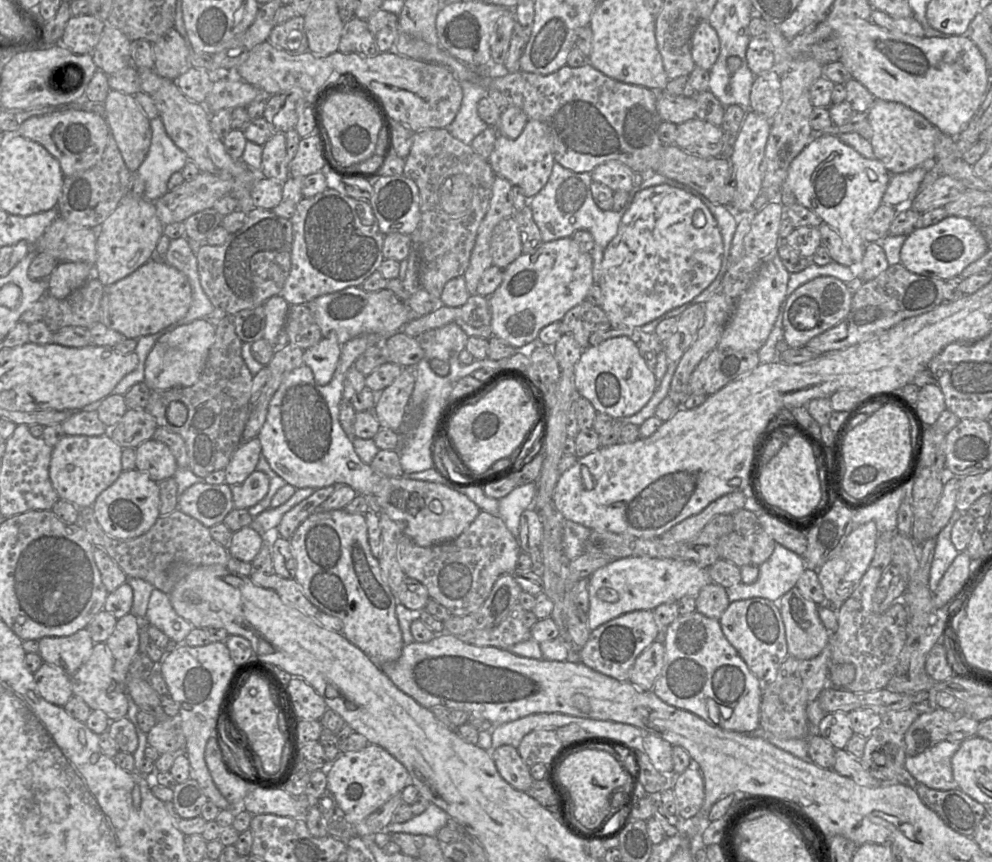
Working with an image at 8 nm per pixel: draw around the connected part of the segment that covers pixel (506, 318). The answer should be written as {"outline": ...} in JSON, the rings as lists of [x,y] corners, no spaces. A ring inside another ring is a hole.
{"outline":[[[572,237],[543,242],[535,252],[522,253],[505,268],[501,284],[489,297],[493,336],[515,349],[527,345],[542,328],[560,322],[570,309],[586,300],[592,284],[591,253]]]}

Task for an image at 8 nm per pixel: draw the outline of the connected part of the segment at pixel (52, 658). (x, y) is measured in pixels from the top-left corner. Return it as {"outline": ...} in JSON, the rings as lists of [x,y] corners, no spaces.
{"outline":[[[87,628],[70,636],[47,636],[38,640],[43,662],[73,675],[89,658],[94,642]]]}

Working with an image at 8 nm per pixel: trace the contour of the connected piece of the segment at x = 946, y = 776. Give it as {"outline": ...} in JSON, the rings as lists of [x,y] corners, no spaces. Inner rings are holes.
{"outline":[[[943,740],[920,754],[907,756],[904,767],[919,783],[931,789],[957,789],[951,759],[960,743]]]}

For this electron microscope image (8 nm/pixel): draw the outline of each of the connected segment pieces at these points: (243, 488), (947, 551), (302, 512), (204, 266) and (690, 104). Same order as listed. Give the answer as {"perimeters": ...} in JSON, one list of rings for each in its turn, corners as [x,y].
{"perimeters":[[[[255,470],[243,483],[230,485],[235,509],[249,509],[268,493],[270,479],[262,471]]],[[[956,509],[947,525],[936,536],[934,557],[928,579],[928,587],[931,593],[935,592],[940,579],[959,553],[952,543],[951,532],[956,521],[965,513],[967,511]]],[[[333,485],[316,489],[310,497],[301,501],[285,513],[277,527],[280,538],[289,540],[300,524],[315,513],[320,505],[332,495],[337,487],[339,486]]],[[[255,207],[247,214],[243,226],[229,233],[222,245],[202,244],[196,254],[198,274],[212,305],[235,315],[279,295],[290,272],[292,242],[290,219],[276,215],[272,210]]],[[[665,91],[657,93],[656,109],[662,121],[679,125],[696,118],[697,103],[694,96],[672,96]]]]}

